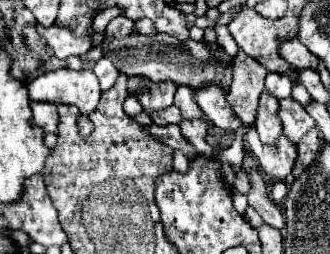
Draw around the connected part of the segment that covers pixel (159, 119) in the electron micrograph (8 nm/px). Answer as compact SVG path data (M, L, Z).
M171 105L167 109L161 109L161 111L155 111L155 113L149 113L149 117L151 117L151 121L155 125L169 125L169 123L177 125L183 119L181 113L179 113L179 109L175 105Z

